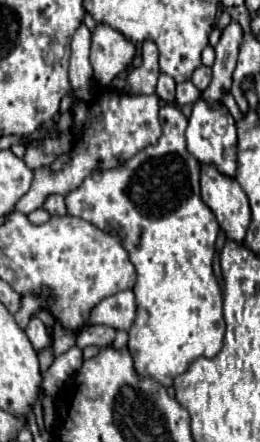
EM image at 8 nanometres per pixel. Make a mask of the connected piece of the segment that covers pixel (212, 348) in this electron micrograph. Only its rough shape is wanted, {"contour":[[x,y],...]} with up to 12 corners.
{"contour":[[188,118],[66,196],[136,266],[136,372],[222,348],[218,222]]}

